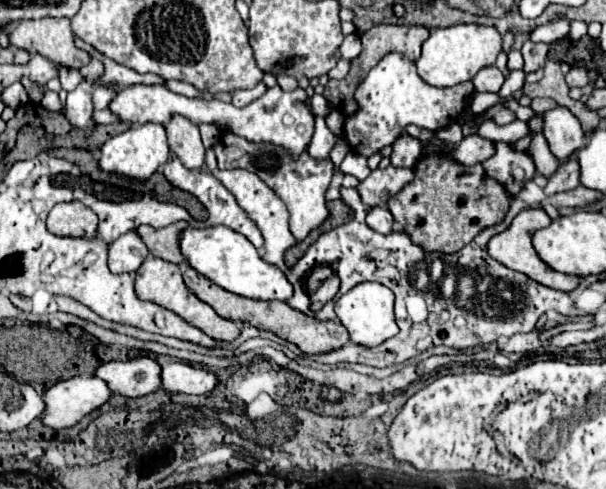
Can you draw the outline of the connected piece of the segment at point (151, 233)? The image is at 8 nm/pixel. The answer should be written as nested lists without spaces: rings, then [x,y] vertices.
[[[180,220],[180,222],[174,222],[170,226],[164,226],[164,228],[152,228],[152,226],[138,226],[136,228],[136,234],[142,238],[142,242],[146,244],[148,252],[156,258],[162,258],[166,262],[172,262],[172,264],[184,264],[184,258],[178,250],[178,234],[188,228],[188,222]]]

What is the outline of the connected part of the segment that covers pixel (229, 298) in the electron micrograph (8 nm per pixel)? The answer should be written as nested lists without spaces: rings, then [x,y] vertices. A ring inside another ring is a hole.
[[[190,268],[184,270],[184,284],[202,302],[212,306],[218,316],[222,316],[226,320],[232,320],[232,322],[250,322],[258,330],[274,332],[282,340],[288,340],[288,342],[296,344],[304,354],[332,352],[332,350],[342,348],[350,340],[346,328],[338,320],[334,320],[334,322],[320,322],[316,318],[310,318],[310,316],[290,308],[286,302],[280,302],[280,300],[266,300],[264,302],[264,300],[252,300],[252,298],[242,298],[238,294],[230,294],[230,292],[222,290],[220,286],[214,286],[208,278],[202,278],[196,270],[190,270]]]

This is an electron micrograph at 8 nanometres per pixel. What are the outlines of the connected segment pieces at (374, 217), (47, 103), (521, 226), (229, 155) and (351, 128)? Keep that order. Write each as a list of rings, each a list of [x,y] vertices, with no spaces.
[[[376,206],[376,208],[372,208],[372,210],[368,212],[366,224],[368,224],[372,230],[380,232],[380,234],[390,234],[390,232],[392,232],[394,218],[392,218],[392,214],[390,214],[386,208],[378,208],[378,206]]]
[[[42,86],[42,100],[40,100],[40,104],[42,104],[46,110],[52,110],[52,112],[56,112],[56,110],[62,108],[62,102],[60,102],[58,94],[56,94],[56,92],[50,92],[46,86]]]
[[[540,208],[522,210],[522,212],[512,220],[512,224],[510,224],[510,228],[508,228],[506,232],[494,236],[494,238],[488,242],[488,254],[490,254],[494,260],[498,260],[500,264],[504,264],[506,268],[516,270],[516,272],[522,272],[522,274],[526,274],[530,280],[534,280],[534,282],[538,282],[538,284],[542,284],[542,286],[548,286],[548,288],[554,288],[554,290],[560,290],[560,292],[572,292],[572,290],[578,286],[580,278],[578,278],[578,276],[560,274],[560,272],[552,270],[546,262],[540,260],[540,256],[536,254],[536,250],[534,250],[534,246],[532,246],[532,236],[534,236],[534,232],[540,230],[540,228],[550,226],[550,222],[552,222],[552,220],[548,218],[548,214],[546,214],[544,210],[540,210]]]
[[[224,132],[218,142],[214,144],[218,168],[244,168],[254,174],[258,174],[274,192],[276,196],[288,206],[290,212],[290,232],[296,238],[296,242],[302,242],[312,230],[316,230],[326,218],[328,218],[328,208],[326,208],[326,188],[330,186],[332,180],[332,162],[328,160],[314,160],[306,154],[302,158],[292,160],[286,150],[280,146],[270,146],[270,144],[252,144],[246,142],[244,138],[238,138],[236,134]]]
[[[388,54],[370,70],[370,74],[358,86],[354,94],[358,110],[350,118],[346,118],[344,136],[348,136],[350,132],[360,132],[360,144],[348,146],[352,152],[370,158],[384,146],[392,146],[410,124],[426,130],[440,130],[458,122],[460,112],[466,110],[472,92],[472,82],[462,82],[452,88],[434,88],[416,74],[416,66],[412,60],[404,58],[402,54]]]

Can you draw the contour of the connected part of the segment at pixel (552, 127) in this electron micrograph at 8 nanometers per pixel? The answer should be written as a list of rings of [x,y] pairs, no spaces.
[[[564,106],[544,112],[542,134],[550,146],[550,152],[560,162],[566,162],[574,152],[578,152],[588,142],[584,136],[584,130],[580,128],[580,122]]]

